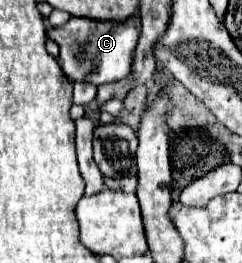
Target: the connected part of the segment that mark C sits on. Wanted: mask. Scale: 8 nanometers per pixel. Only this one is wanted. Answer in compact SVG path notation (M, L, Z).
M72 17L66 25L50 27L48 39L58 43L60 47L60 67L68 75L70 81L86 81L94 85L120 81L130 75L132 53L138 43L140 29L134 21L116 23L116 21L90 21Z

